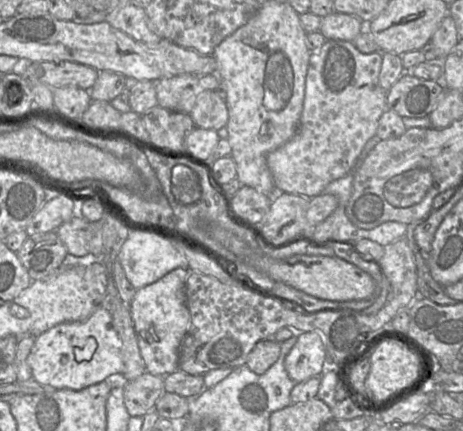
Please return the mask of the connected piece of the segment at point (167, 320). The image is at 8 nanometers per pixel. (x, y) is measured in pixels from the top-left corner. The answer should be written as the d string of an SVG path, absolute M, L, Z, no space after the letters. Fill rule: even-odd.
M176 268L158 281L136 289L130 304L140 353L146 371L152 375L165 377L179 369L180 348L190 324L190 312L185 297L189 272L188 268Z

